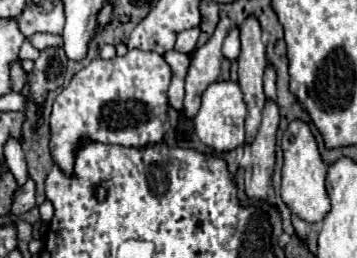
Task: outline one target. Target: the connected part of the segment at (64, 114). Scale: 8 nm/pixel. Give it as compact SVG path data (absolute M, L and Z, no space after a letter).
M127 51L123 57L113 57L109 61L95 57L87 67L83 67L79 73L73 75L69 85L55 97L51 117L49 117L49 149L51 157L65 175L73 175L73 159L75 151L83 141L95 141L95 143L115 143L123 147L147 147L153 143L159 143L165 133L165 121L167 121L167 89L171 83L171 67L165 63L165 59L153 51Z

